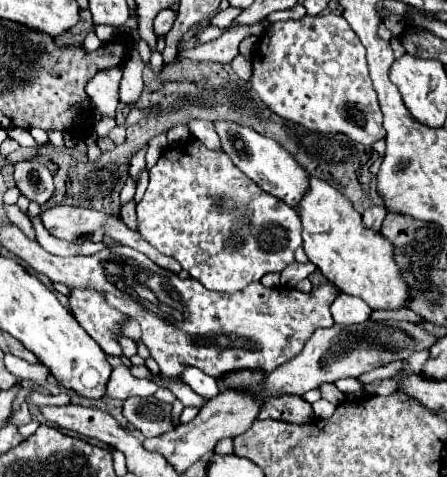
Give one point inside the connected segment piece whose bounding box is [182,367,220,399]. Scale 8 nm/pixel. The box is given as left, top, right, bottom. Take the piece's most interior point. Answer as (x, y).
(201, 383)

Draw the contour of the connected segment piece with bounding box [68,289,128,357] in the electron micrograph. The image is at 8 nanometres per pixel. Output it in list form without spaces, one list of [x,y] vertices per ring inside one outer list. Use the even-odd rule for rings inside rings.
[[[70,289],[68,309],[106,355],[122,357],[118,339],[122,337],[122,327],[128,321],[128,315],[110,307],[104,295],[94,289]]]

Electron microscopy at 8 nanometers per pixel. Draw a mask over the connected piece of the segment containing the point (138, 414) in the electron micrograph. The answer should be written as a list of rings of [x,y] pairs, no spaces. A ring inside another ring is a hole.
[[[130,397],[124,401],[122,415],[138,429],[144,437],[158,437],[174,429],[172,405],[162,403],[156,397]]]

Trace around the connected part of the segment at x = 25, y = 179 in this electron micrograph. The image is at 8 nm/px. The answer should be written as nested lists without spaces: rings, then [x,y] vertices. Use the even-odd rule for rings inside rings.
[[[16,163],[14,181],[20,189],[20,195],[24,195],[28,201],[36,201],[38,205],[44,205],[54,193],[52,173],[42,163]]]

